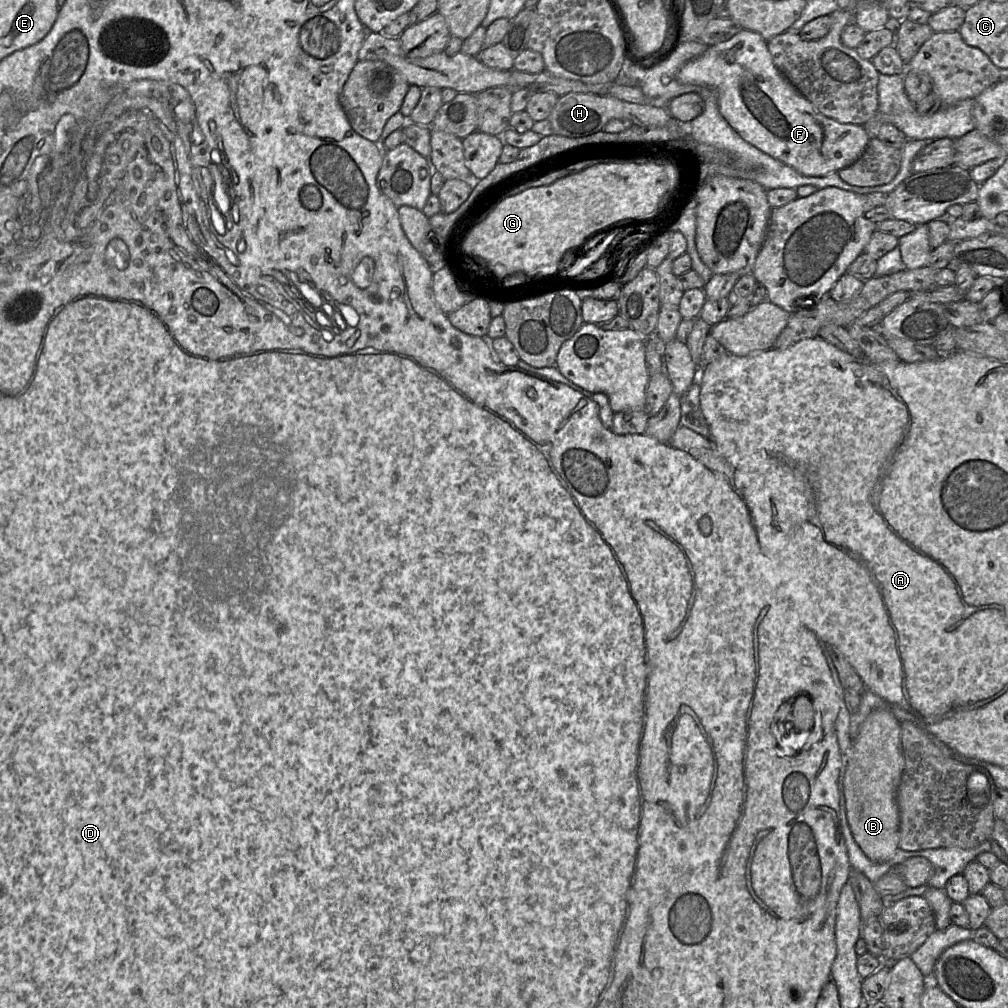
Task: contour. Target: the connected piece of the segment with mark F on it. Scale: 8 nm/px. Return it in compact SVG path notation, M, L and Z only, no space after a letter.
M742 29L736 35L725 42L708 47L708 49L699 57L686 63L677 73L677 81L682 84L693 84L707 86L717 93L717 102L720 114L725 118L729 125L743 138L746 142L754 145L768 155L791 166L799 173L805 176L824 176L853 164L865 151L871 135L863 125L850 123L840 123L837 120L824 116L817 111L813 104L806 99L798 89L777 69L771 54L767 48L767 41L757 32Z

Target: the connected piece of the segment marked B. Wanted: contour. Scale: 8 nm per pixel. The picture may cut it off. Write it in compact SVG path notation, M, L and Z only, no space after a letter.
M873 710L860 726L855 739L850 740L848 763L844 777L844 799L848 825L856 843L875 863L891 859L899 849L900 816L897 802L898 787L905 766L901 745L901 724L887 710Z

